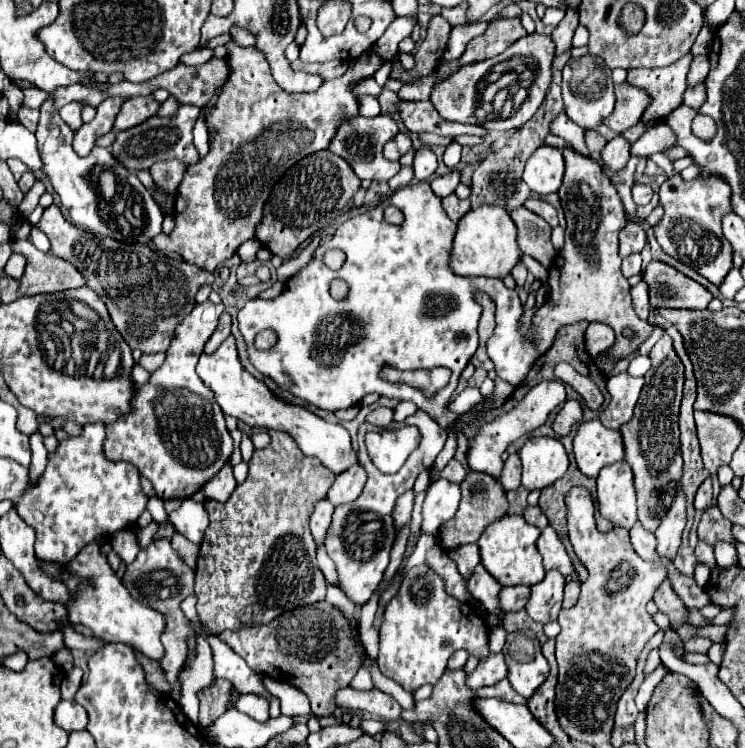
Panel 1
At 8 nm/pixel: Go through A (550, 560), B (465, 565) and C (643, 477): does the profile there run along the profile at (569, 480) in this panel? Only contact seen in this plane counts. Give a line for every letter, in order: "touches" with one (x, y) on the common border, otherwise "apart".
A: touches (559, 538)
B: apart
C: apart

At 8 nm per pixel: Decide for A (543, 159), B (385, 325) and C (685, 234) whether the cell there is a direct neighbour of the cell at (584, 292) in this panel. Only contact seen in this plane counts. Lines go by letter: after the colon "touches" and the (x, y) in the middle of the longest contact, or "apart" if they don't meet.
A: touches (563, 171)
B: touches (534, 346)
C: apart

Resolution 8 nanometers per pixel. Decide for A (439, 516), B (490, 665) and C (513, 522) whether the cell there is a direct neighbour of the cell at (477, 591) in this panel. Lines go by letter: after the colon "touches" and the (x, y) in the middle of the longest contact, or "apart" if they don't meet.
A: apart
B: apart
C: touches (490, 574)

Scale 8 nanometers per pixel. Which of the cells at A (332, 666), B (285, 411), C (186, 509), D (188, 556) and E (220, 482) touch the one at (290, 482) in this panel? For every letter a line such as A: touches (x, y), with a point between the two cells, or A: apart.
A: touches (273, 619)
B: touches (302, 451)
C: touches (207, 516)
D: touches (197, 556)
E: touches (217, 500)

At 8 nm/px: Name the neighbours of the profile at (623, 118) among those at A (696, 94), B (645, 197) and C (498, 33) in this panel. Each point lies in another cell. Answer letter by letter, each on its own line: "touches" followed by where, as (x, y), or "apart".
A: apart
B: apart
C: apart

